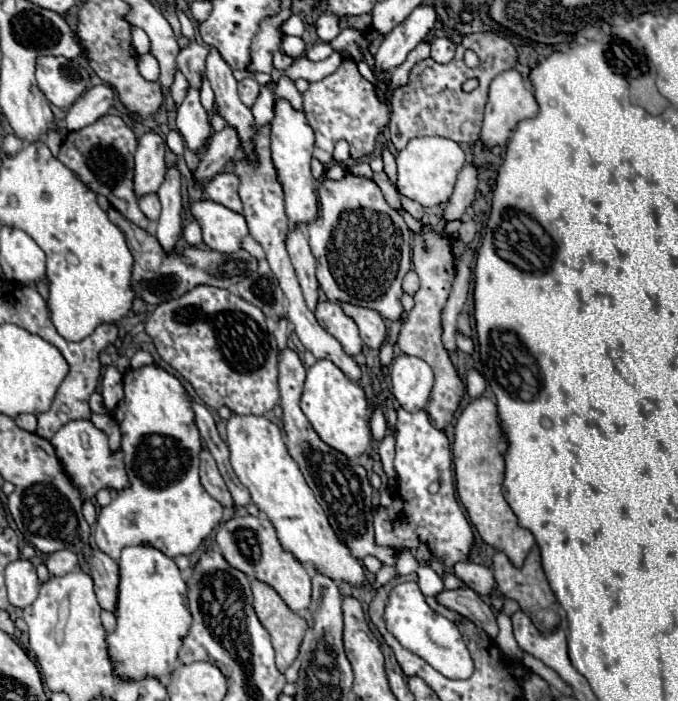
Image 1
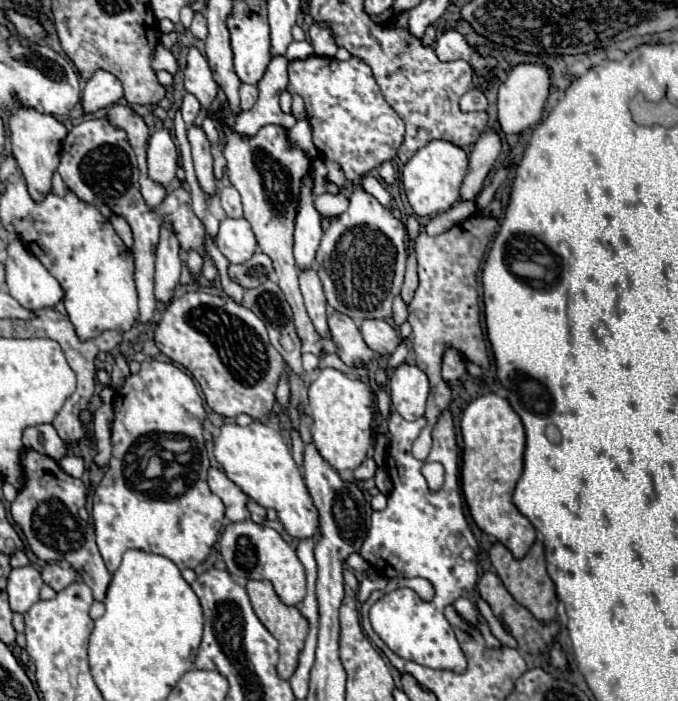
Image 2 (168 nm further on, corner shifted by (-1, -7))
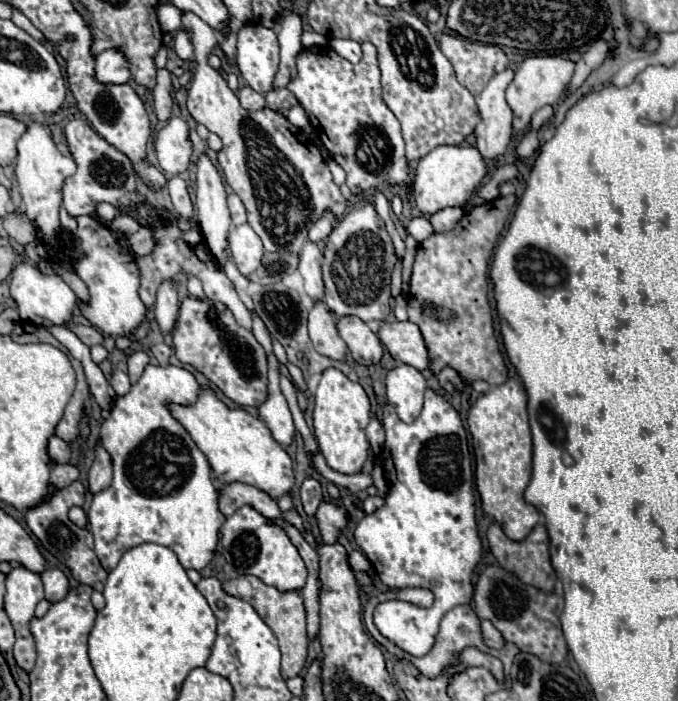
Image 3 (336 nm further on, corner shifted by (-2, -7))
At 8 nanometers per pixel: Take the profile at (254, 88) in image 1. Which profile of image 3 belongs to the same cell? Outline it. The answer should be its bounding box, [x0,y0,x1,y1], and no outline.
[237,86,265,110]

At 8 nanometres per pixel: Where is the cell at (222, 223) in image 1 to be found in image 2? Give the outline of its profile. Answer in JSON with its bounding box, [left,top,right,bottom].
[218,218,258,264]

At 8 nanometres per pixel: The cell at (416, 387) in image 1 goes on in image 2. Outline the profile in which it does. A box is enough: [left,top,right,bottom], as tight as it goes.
[388,364,430,420]

